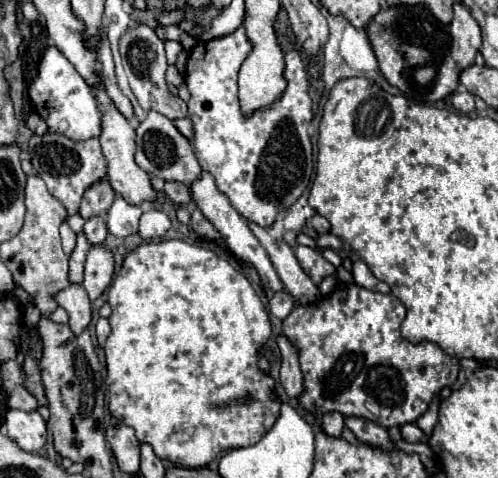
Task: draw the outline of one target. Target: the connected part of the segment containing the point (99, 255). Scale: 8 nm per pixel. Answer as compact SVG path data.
M90 245L84 263L84 287L90 299L98 299L114 277L114 255L106 245Z

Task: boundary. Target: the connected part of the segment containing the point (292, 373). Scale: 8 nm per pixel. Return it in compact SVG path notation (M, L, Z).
M278 337L278 347L282 353L282 365L280 365L280 383L290 399L298 399L304 393L304 377L298 367L298 353L296 347L284 337Z

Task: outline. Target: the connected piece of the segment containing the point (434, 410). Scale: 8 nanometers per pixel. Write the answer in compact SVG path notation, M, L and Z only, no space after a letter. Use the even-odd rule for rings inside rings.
M432 403L428 411L420 415L420 419L416 419L416 427L420 427L424 435L432 435L432 427L436 425L436 419L438 419L438 403Z

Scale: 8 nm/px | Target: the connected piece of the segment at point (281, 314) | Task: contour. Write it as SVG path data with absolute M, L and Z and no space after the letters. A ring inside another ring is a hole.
M280 291L275 293L269 301L270 312L282 321L290 314L293 304L292 296L285 291Z

